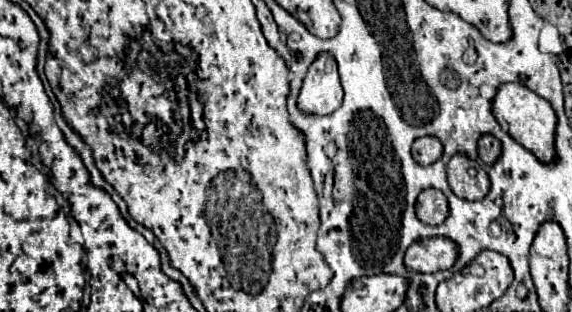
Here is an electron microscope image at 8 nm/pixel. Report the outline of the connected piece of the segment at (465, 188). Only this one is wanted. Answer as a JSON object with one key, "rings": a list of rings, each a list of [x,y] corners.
{"rings":[[[455,155],[447,163],[447,179],[453,193],[467,201],[481,201],[489,193],[489,177],[479,161]]]}

